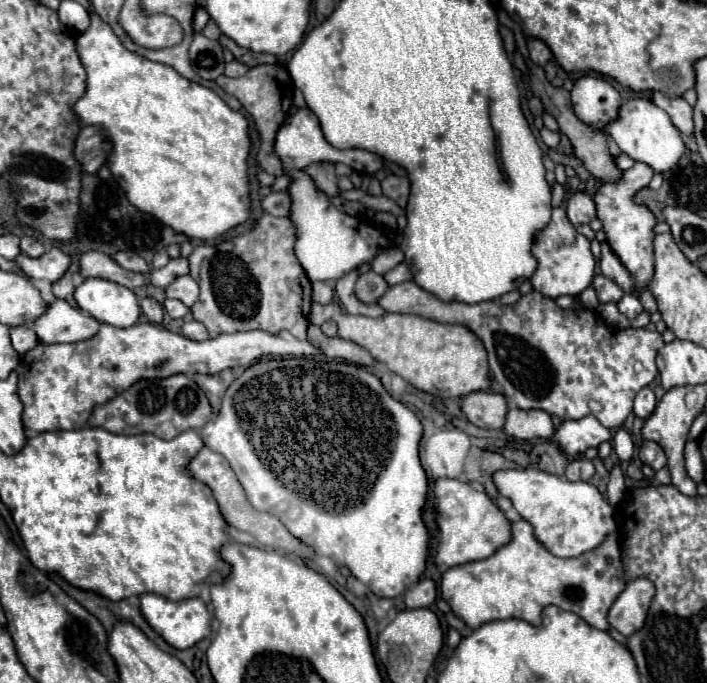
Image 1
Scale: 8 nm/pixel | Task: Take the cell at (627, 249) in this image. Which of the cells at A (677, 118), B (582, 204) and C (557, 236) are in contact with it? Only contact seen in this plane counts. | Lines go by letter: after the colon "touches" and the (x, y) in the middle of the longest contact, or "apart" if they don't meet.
A: apart
B: touches (595, 206)
C: apart

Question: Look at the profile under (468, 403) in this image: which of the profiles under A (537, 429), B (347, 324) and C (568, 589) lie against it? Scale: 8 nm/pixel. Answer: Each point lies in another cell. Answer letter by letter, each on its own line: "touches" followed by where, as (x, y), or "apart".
A: touches (505, 417)
B: touches (474, 391)
C: apart

